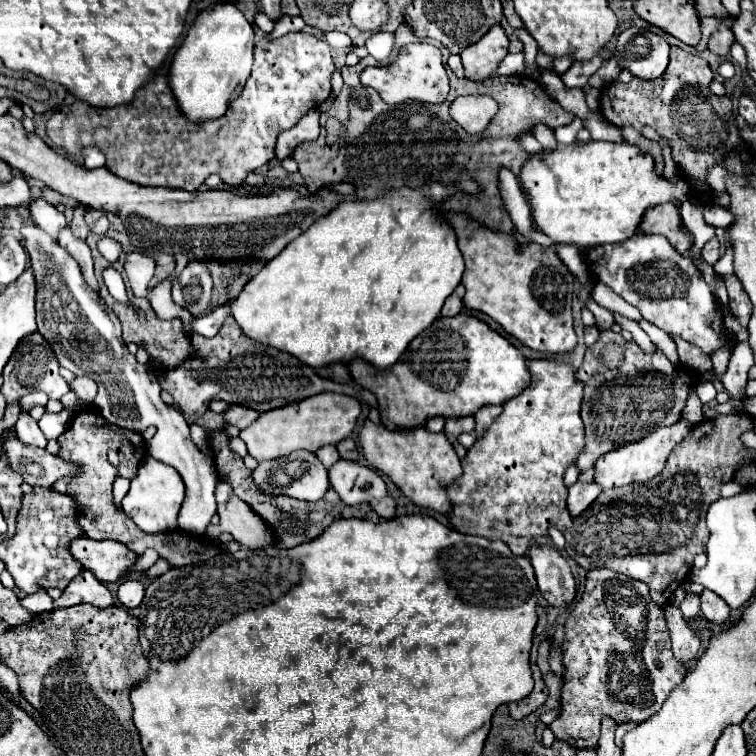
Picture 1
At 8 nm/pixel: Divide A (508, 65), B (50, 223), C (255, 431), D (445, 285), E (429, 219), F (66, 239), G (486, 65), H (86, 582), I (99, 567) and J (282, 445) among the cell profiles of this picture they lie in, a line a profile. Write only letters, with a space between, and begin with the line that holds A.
A
B
C J
D E
F
G
H
I

